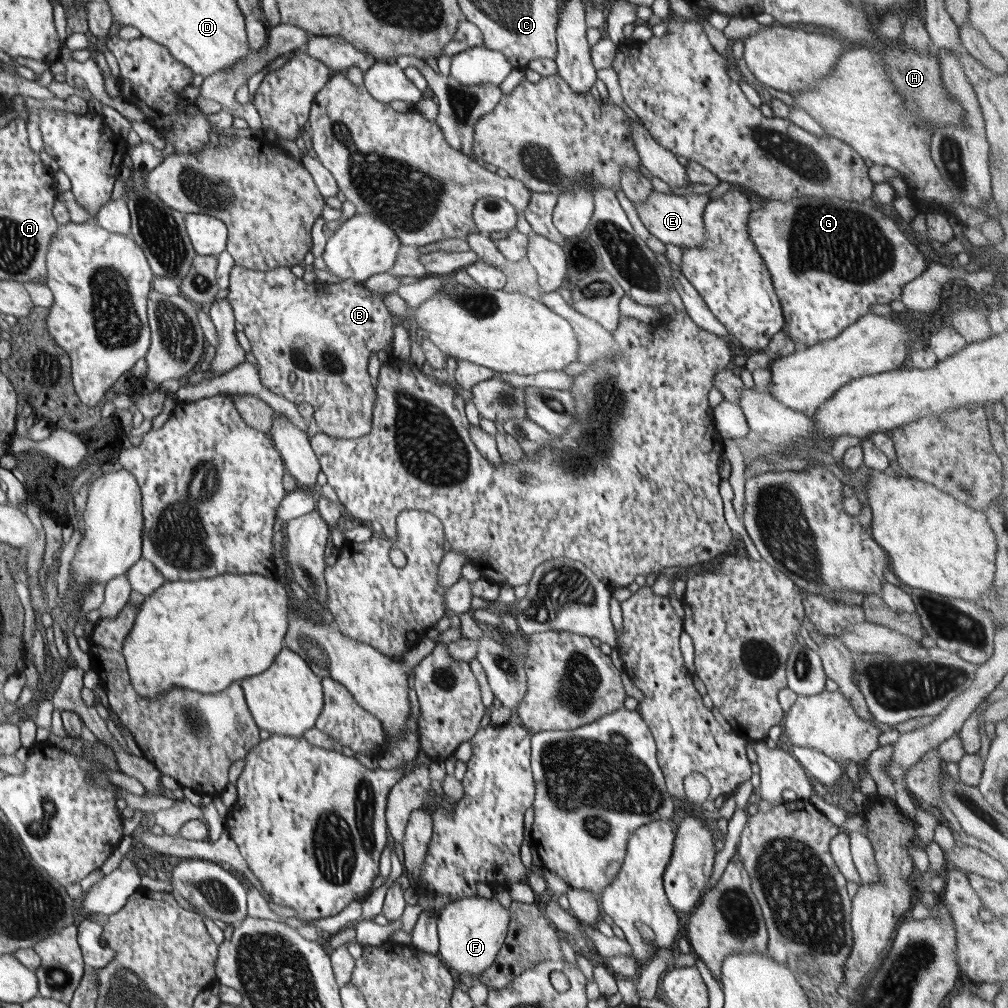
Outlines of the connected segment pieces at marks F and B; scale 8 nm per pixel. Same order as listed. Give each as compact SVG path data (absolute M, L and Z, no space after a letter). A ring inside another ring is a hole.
M476 895L448 903L437 914L439 934L437 956L454 976L474 974L479 978L480 974L495 961L502 948L510 924L510 911L495 897L486 899Z
M235 264L231 270L229 280L228 302L234 311L235 320L242 323L244 326L245 335L251 345L251 352L257 360L257 369L259 377L264 388L270 389L274 394L283 396L286 400L293 402L296 405L302 402L308 402L314 408L314 417L317 421L319 432L323 432L334 438L356 438L366 436L372 430L373 423L373 408L376 400L375 387L372 385L370 374L368 373L368 358L372 352L388 351L393 340L393 330L396 322L382 299L382 294L374 292L370 288L366 288L362 283L354 283L350 280L340 281L340 283L321 283L319 280L314 283L307 284L301 278L296 277L291 267L278 267L264 271L250 271L247 268L242 268Z

